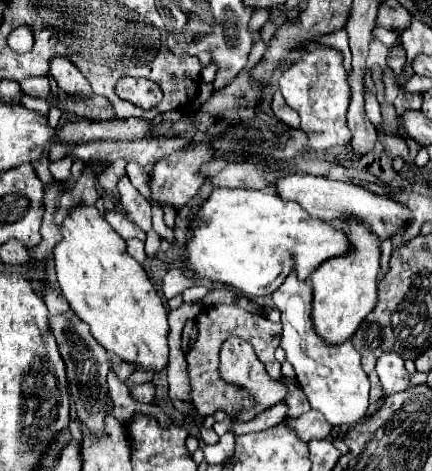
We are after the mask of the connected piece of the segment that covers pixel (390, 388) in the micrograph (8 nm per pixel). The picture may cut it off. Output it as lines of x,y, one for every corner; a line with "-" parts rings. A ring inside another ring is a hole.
383,353
383,357
379,357
377,361
377,375
387,395
405,391
411,385
405,361
403,357
399,357
399,353

